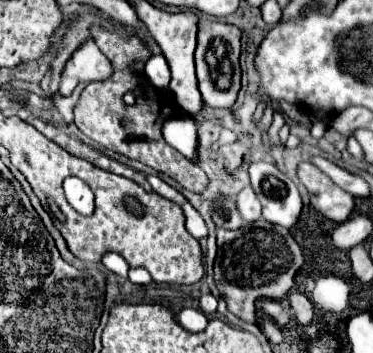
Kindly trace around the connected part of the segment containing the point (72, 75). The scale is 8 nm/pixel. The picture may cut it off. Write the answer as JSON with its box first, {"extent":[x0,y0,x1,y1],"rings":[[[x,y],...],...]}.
{"extent":[59,37,113,97],"rings":[[[89,37],[67,59],[59,83],[59,93],[69,97],[77,85],[87,81],[103,81],[111,73],[113,71],[109,59],[99,51],[95,41]]]}

